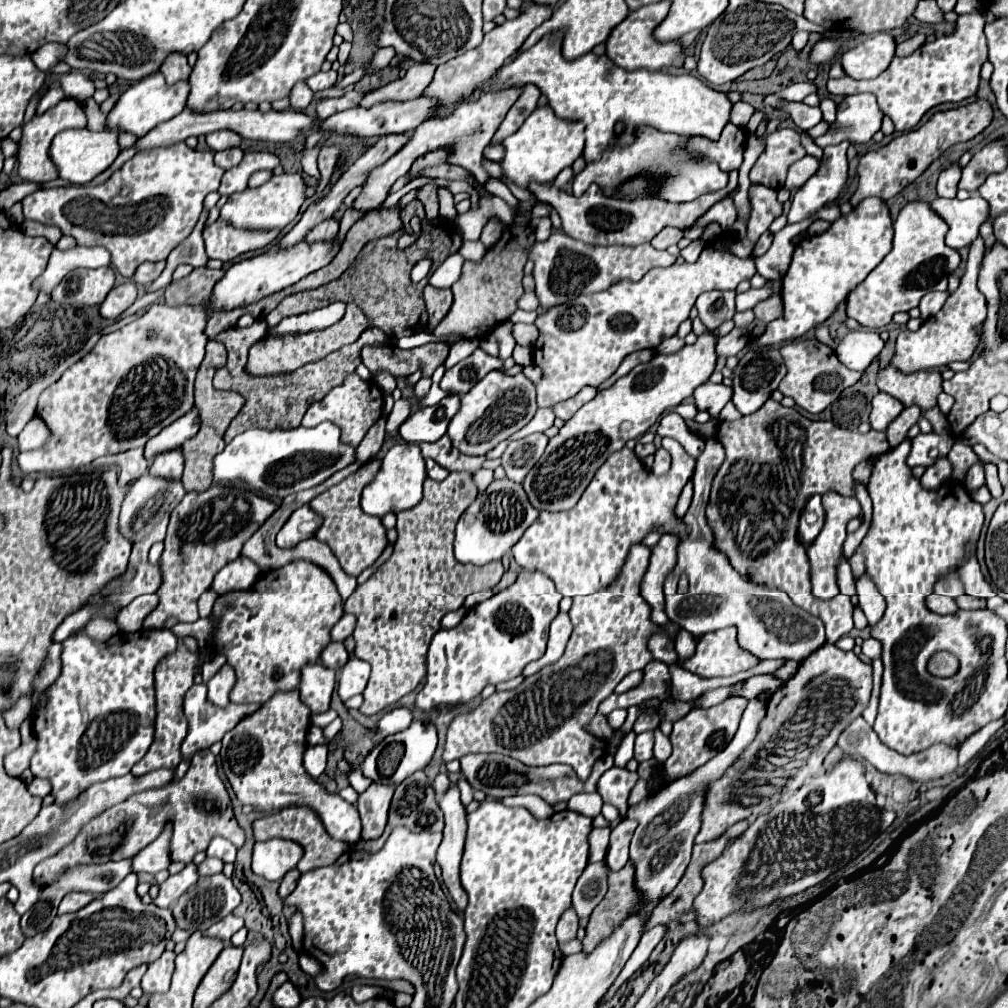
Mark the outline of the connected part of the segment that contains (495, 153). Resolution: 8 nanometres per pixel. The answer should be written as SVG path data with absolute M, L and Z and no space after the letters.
M501 143L487 145L487 147L485 147L485 151L483 151L483 157L485 157L485 159L489 159L489 161L499 163L499 159L503 159L503 145L501 145Z

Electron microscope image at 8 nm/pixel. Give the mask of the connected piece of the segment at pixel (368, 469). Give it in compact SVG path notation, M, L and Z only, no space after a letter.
M371 459L357 473L343 479L341 483L327 489L325 493L317 495L317 499L313 499L309 503L311 508L323 517L321 529L317 531L315 537L331 547L331 551L333 551L341 567L343 567L343 571L347 571L347 575L353 575L353 577L357 577L361 571L371 567L379 559L379 555L383 553L385 543L387 543L385 527L381 525L381 519L365 515L361 511L361 505L359 505L363 489L367 487L367 483L371 483L371 479L379 471L379 467L381 467L381 461Z

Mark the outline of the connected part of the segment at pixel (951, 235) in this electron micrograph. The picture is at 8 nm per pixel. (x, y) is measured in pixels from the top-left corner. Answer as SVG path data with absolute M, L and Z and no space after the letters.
M971 195L969 199L943 199L937 197L929 203L937 215L947 219L949 231L945 235L947 247L961 249L971 245L971 241L979 235L979 225L989 219L989 203L979 195Z

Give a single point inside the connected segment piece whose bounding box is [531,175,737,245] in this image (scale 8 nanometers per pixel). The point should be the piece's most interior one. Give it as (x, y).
(592, 218)

